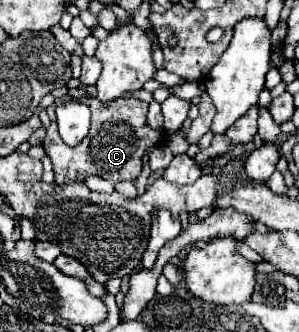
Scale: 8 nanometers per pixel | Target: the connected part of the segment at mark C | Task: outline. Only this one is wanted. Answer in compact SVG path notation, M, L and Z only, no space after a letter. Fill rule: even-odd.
M85 98L83 100L91 108L91 130L83 142L77 146L67 146L59 138L57 122L55 122L55 104L47 108L51 118L51 126L47 128L47 136L43 140L43 148L53 162L55 182L85 182L87 176L97 174L111 182L131 180L135 182L143 170L143 156L147 150L165 142L165 134L147 124L149 104L141 100L117 100L103 104L101 100Z

